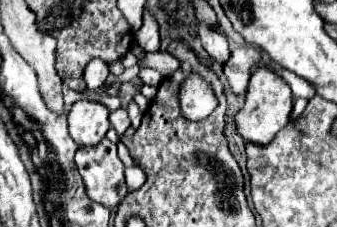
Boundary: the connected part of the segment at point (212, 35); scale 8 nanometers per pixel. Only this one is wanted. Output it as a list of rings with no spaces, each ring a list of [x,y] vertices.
[[[201,26],[199,28],[199,38],[203,48],[209,52],[209,56],[217,62],[227,62],[231,52],[229,52],[229,42],[221,32],[211,30],[209,26]]]

